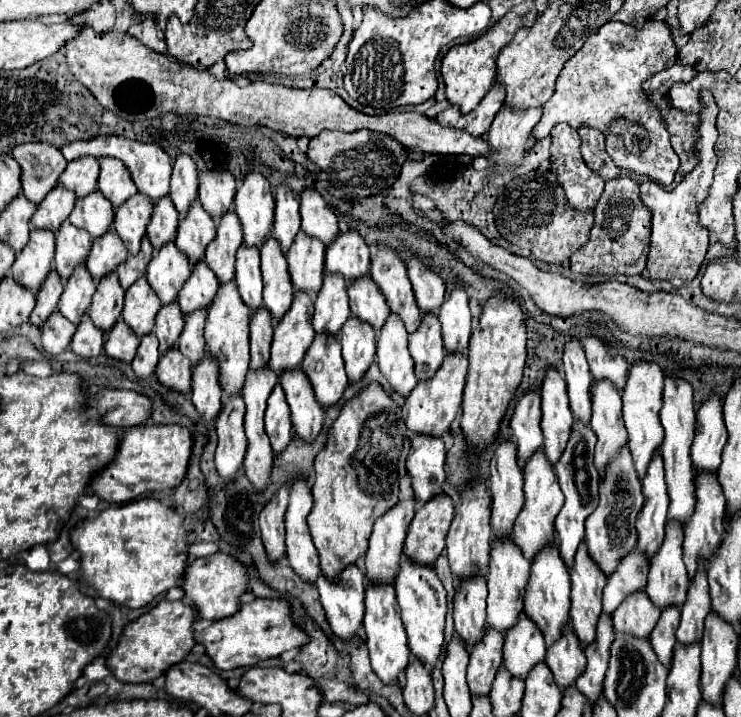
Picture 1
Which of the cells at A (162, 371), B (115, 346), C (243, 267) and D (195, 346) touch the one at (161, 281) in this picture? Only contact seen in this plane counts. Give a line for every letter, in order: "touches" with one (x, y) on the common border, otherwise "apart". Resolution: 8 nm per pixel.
A: apart
B: apart
C: apart
D: apart

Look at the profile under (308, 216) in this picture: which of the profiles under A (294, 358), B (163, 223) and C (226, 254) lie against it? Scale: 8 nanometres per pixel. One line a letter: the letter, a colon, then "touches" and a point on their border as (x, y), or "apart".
A: apart
B: apart
C: apart

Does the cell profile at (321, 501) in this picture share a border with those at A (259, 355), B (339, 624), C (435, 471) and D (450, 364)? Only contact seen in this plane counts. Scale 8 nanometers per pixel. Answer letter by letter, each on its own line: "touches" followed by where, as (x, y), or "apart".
A: apart
B: touches (338, 572)
C: touches (406, 459)
D: touches (404, 419)

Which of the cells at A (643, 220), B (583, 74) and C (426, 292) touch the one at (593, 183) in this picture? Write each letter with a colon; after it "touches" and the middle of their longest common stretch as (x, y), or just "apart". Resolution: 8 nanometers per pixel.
A: touches (600, 196)
B: touches (561, 123)
C: apart

